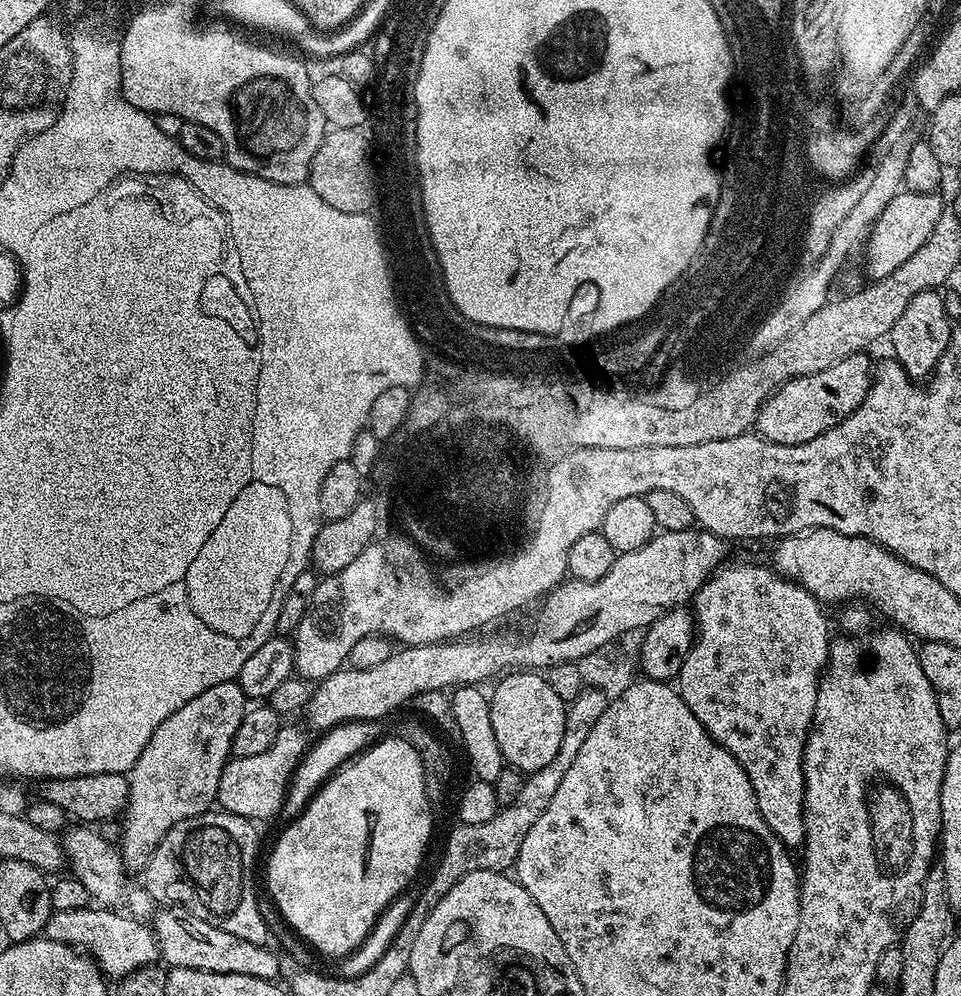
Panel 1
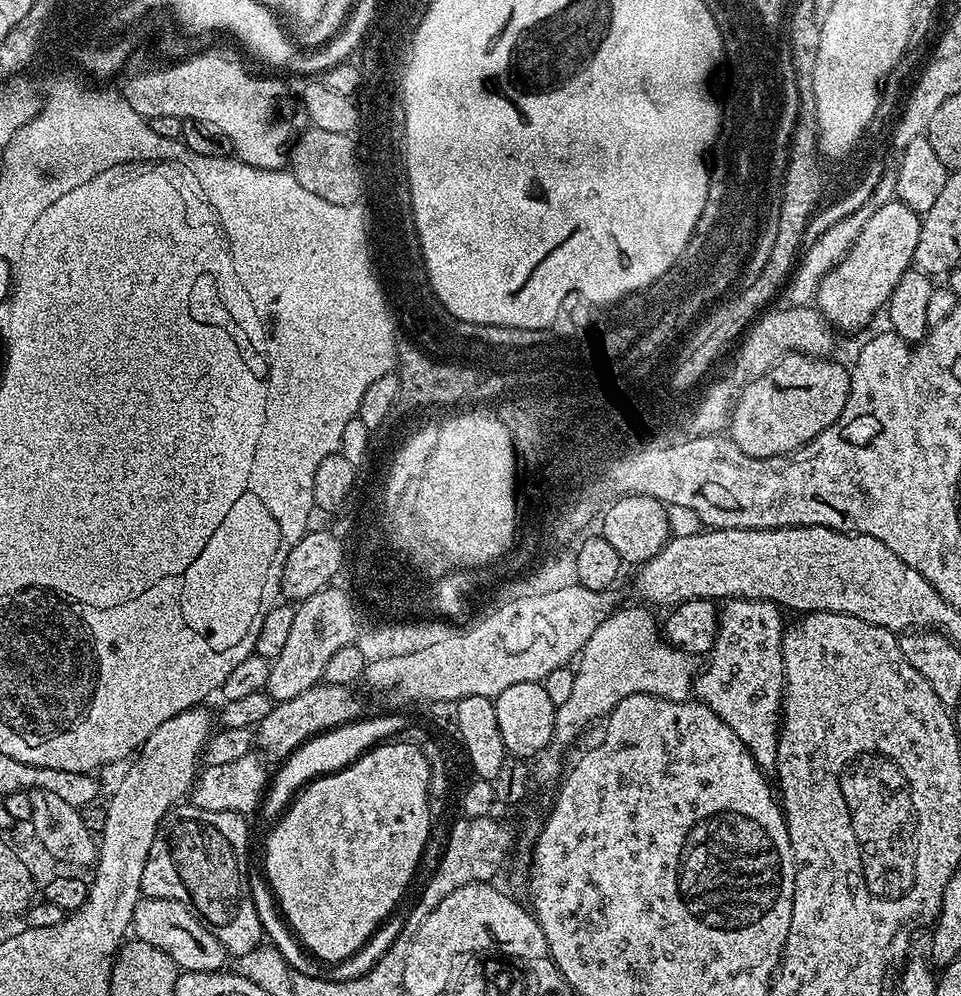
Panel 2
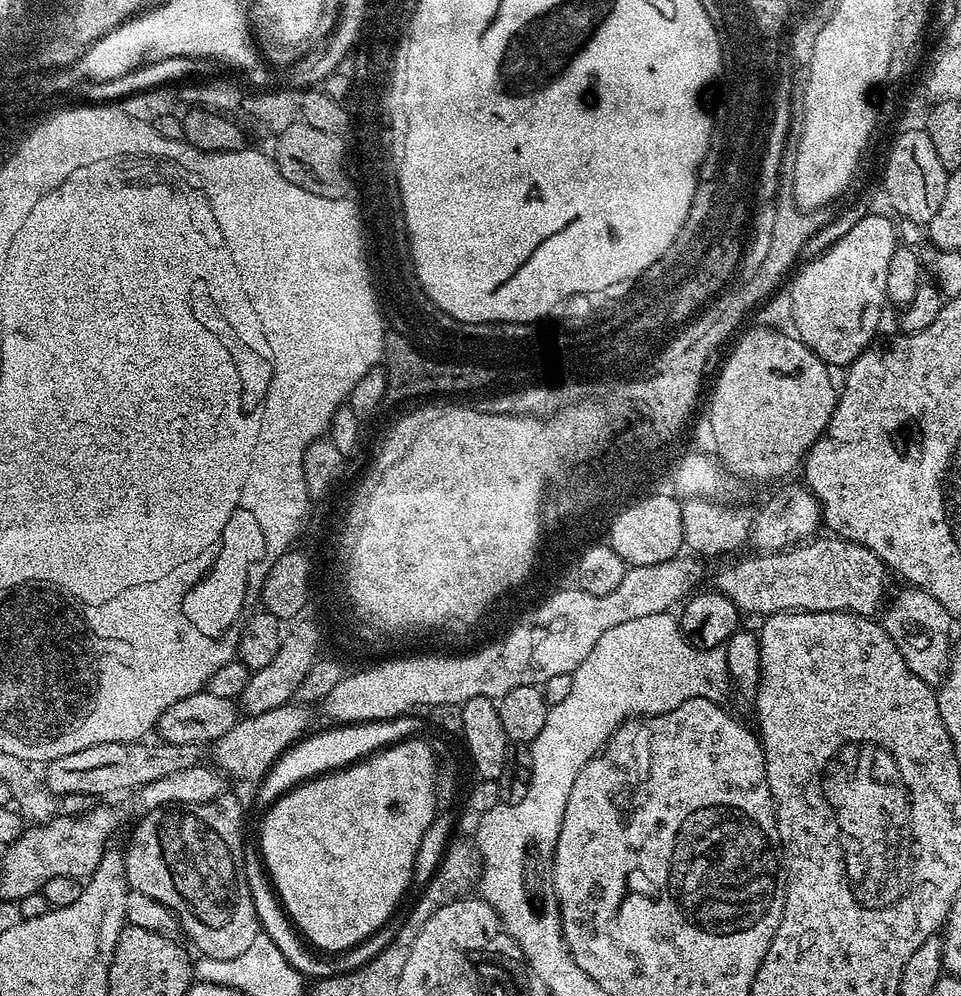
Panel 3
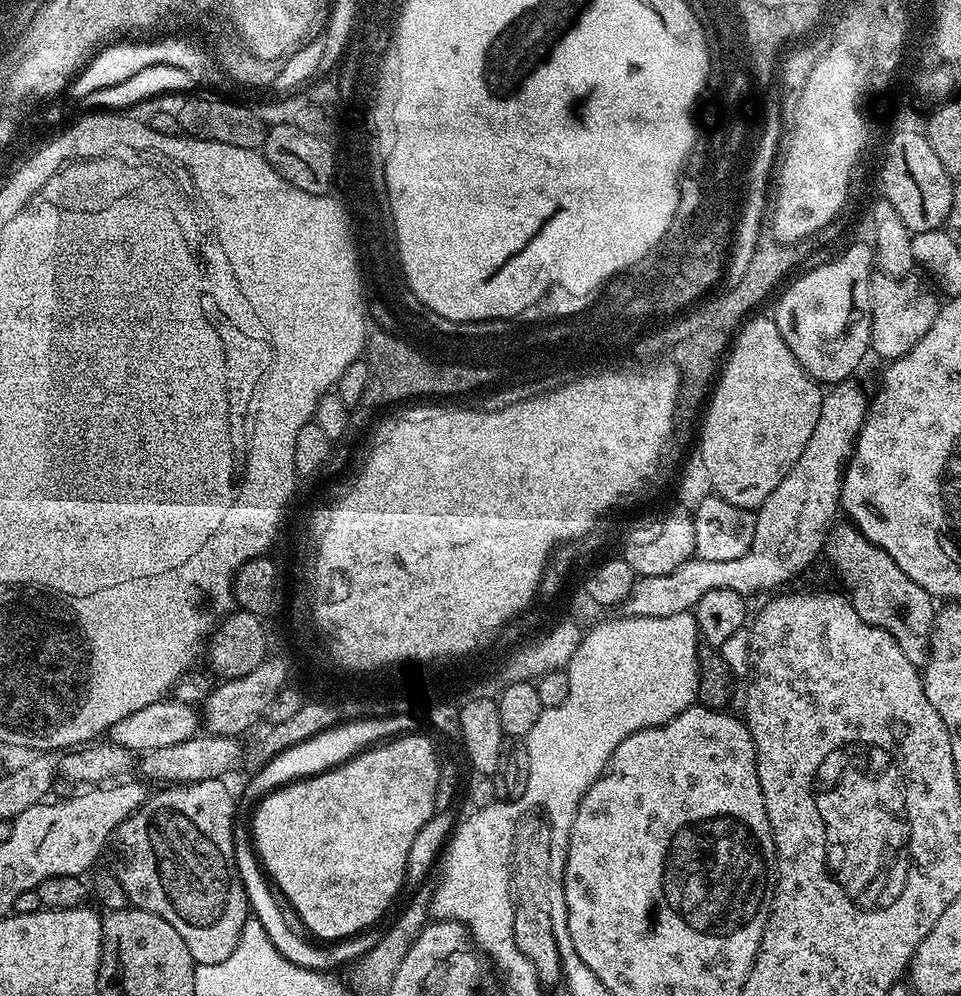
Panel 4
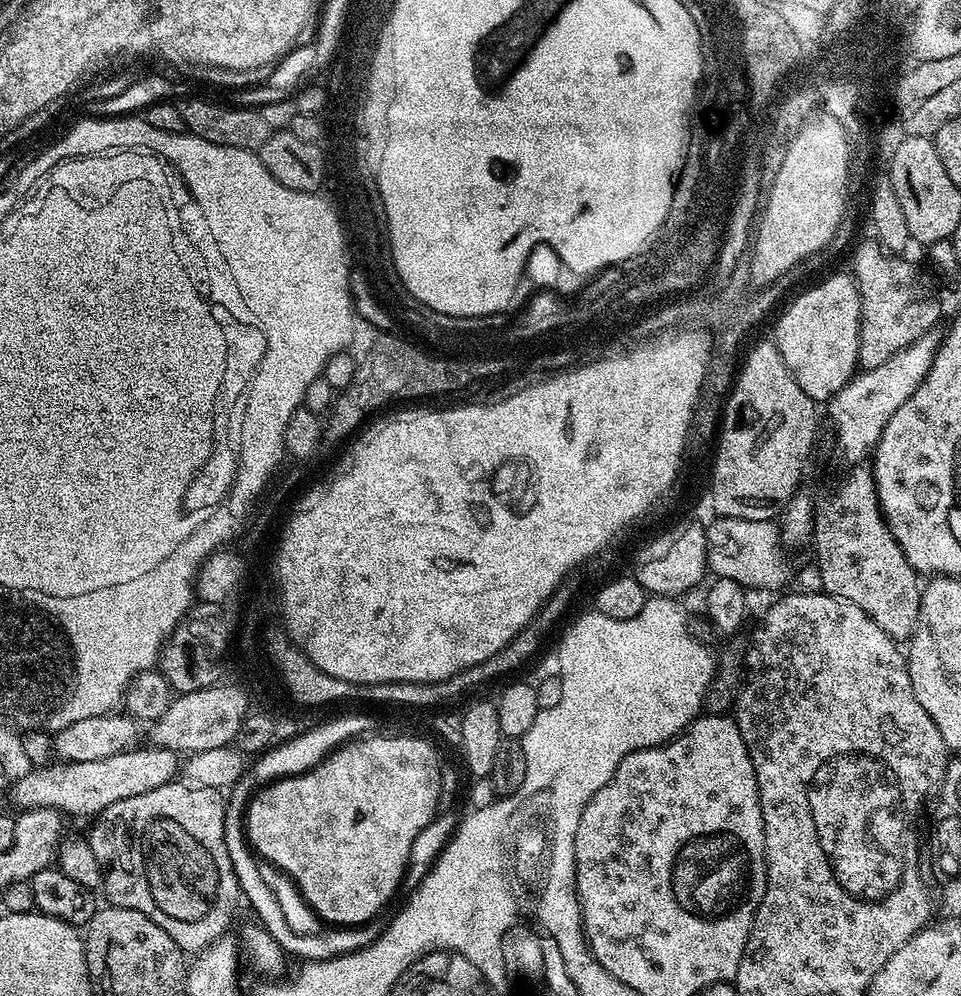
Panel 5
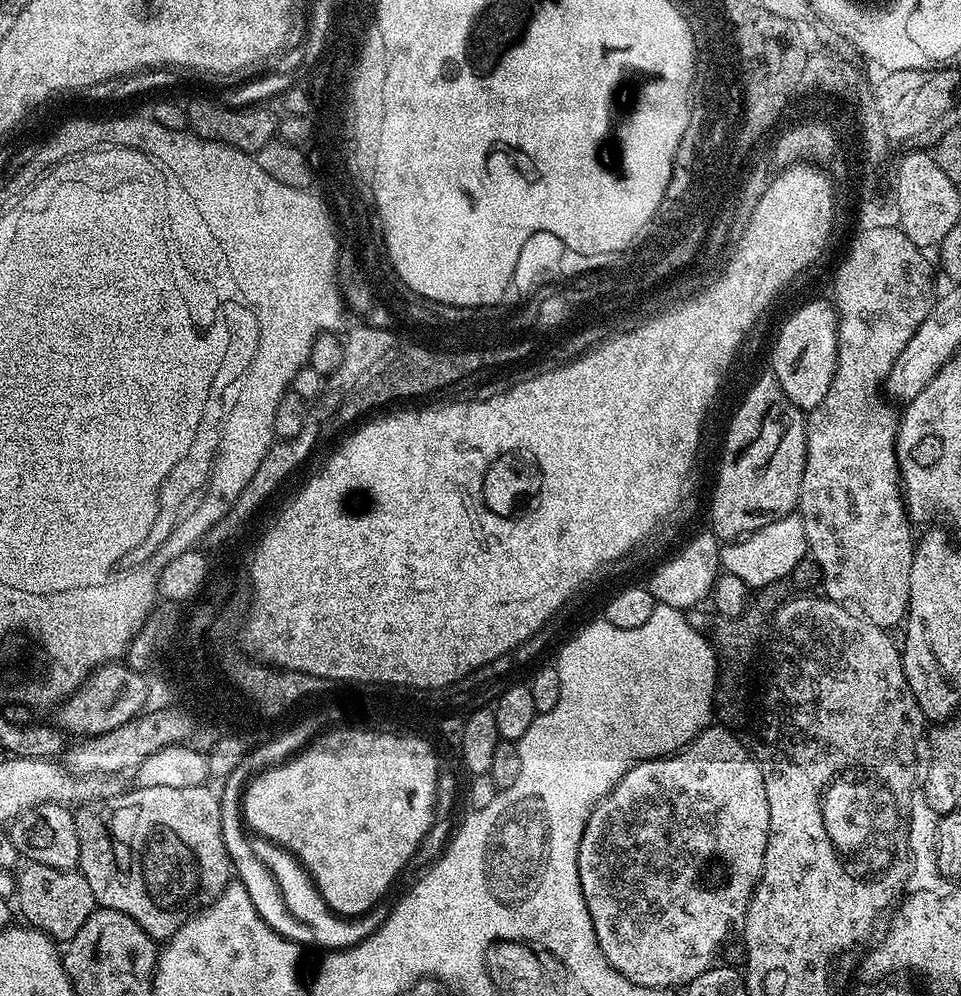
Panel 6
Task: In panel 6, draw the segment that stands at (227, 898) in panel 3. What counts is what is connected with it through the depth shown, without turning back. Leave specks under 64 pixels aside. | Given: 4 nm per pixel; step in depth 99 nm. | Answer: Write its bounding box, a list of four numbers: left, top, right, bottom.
[75,786,230,942]

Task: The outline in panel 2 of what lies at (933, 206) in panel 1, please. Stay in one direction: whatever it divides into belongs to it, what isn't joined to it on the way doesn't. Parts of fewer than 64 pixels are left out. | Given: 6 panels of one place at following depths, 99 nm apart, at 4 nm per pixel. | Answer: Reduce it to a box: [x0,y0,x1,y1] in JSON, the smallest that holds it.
[815,198,921,332]

